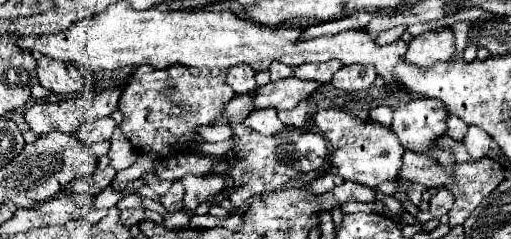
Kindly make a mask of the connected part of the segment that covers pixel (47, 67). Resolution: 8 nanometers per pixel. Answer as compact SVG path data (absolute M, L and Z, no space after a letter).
M33 51L32 55L36 59L39 84L43 88L55 94L69 94L69 92L77 92L83 88L85 80L77 66L71 66L69 62L47 58L37 51Z

